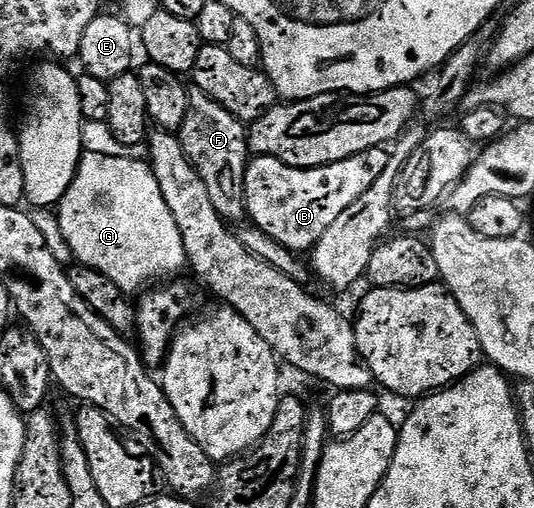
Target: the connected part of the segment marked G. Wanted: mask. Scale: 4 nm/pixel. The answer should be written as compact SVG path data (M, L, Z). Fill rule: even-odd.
M84 151L76 176L58 204L62 235L73 251L75 262L110 277L110 281L130 297L161 281L175 280L179 276L176 274L188 267L178 221L174 221L170 205L166 205L166 197L162 197L162 189L158 189L158 177L154 177L151 166L140 159L104 157L102 153Z

